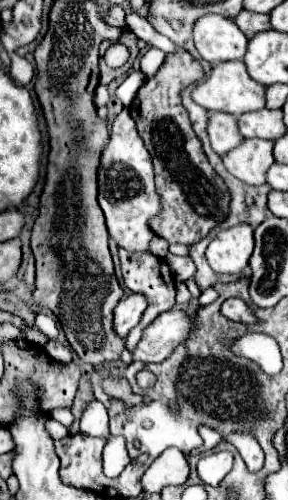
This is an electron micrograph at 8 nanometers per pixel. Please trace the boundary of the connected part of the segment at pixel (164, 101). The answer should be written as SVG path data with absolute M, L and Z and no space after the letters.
M188 51L166 55L164 65L154 77L144 81L130 105L130 113L136 121L138 133L152 155L156 191L164 201L164 211L156 215L156 219L152 219L152 229L168 243L194 245L196 241L204 239L210 229L220 225L230 211L230 191L224 179L216 175L216 171L208 163L202 151L202 143L192 129L188 111L184 109L180 97L182 89L200 81L202 77L202 65Z

